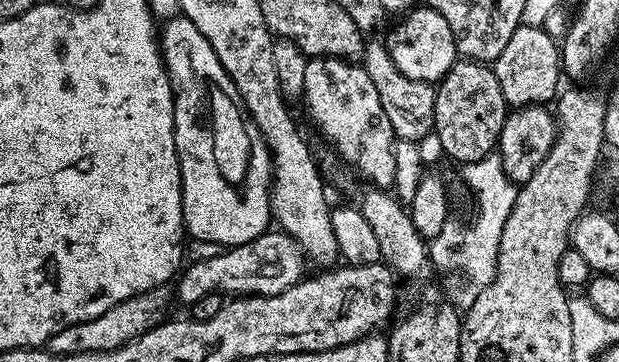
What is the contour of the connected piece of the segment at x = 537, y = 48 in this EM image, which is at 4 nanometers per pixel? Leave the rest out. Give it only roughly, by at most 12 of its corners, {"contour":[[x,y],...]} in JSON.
{"contour":[[520,24],[493,63],[508,107],[560,93],[561,50]]}

